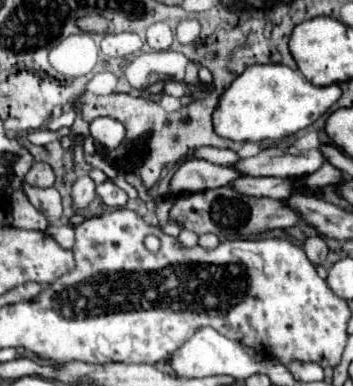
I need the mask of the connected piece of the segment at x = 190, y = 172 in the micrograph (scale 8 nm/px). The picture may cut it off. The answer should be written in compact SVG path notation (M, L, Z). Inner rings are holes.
M191 158L179 164L171 178L171 196L181 196L181 194L193 194L193 192L203 192L207 188L219 188L227 186L229 182L243 178L243 174L235 168L229 166L217 166L207 160Z

